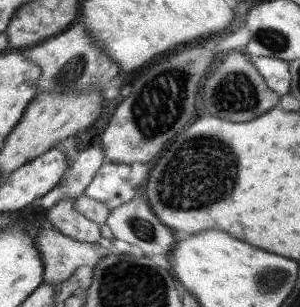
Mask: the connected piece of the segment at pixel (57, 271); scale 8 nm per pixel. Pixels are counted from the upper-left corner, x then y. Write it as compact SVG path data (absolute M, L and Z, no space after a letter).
M49 224L34 237L34 242L42 253L43 281L49 284L67 281L80 265L94 267L104 257L94 244L68 238Z

